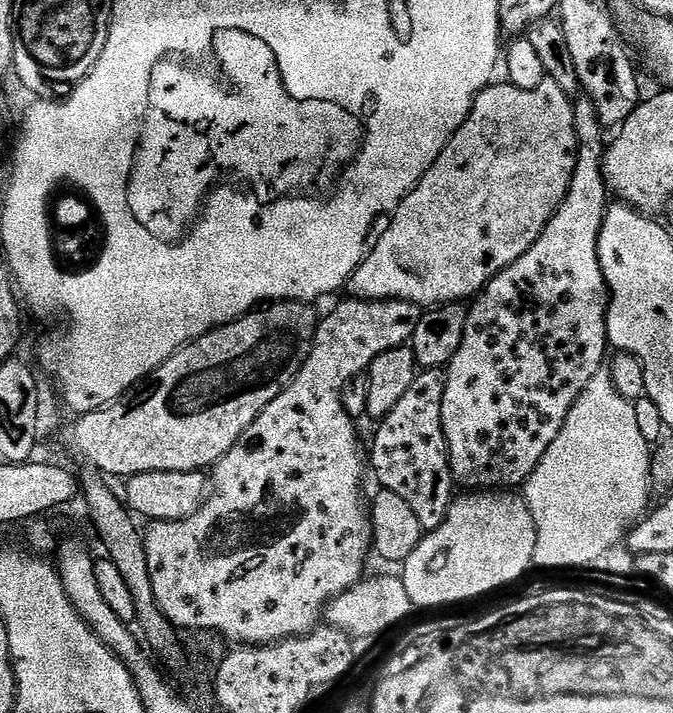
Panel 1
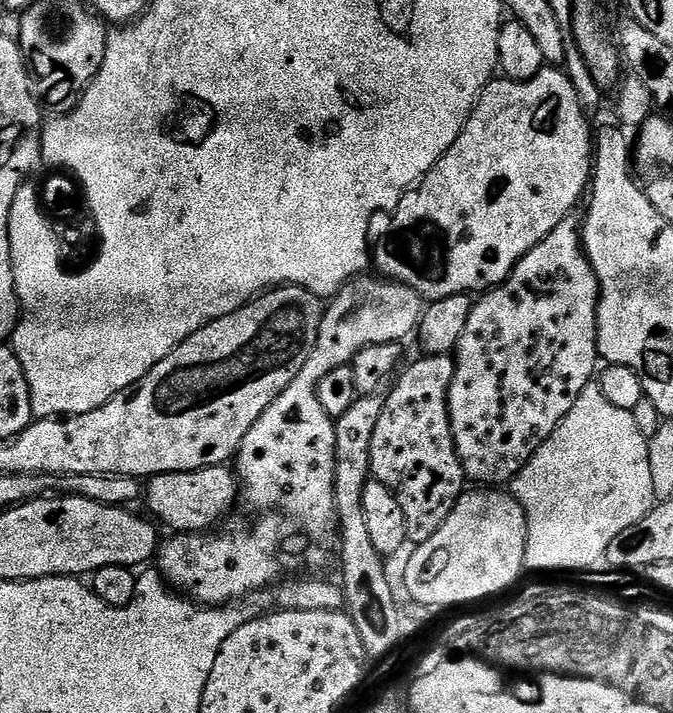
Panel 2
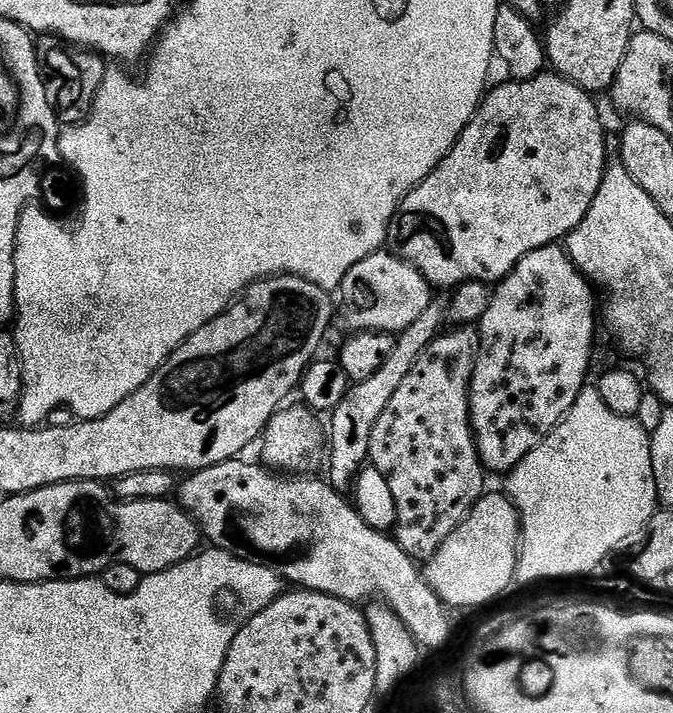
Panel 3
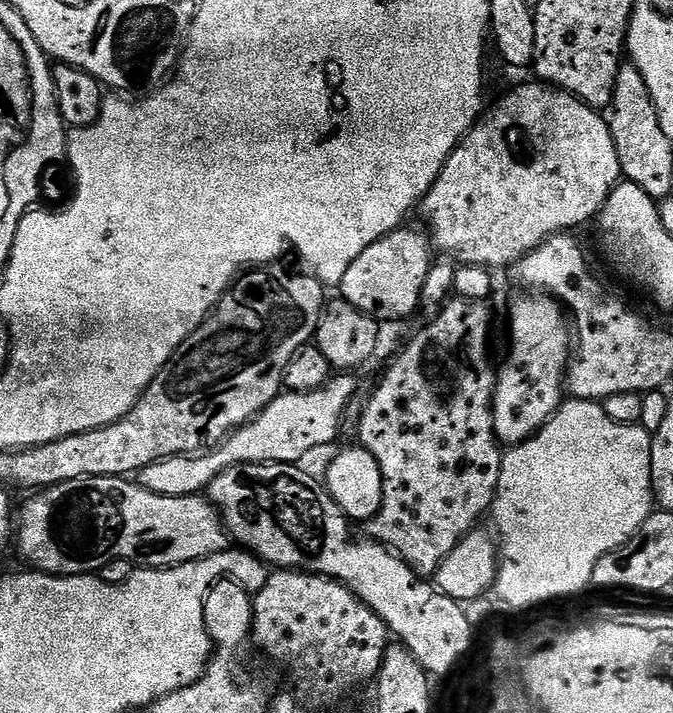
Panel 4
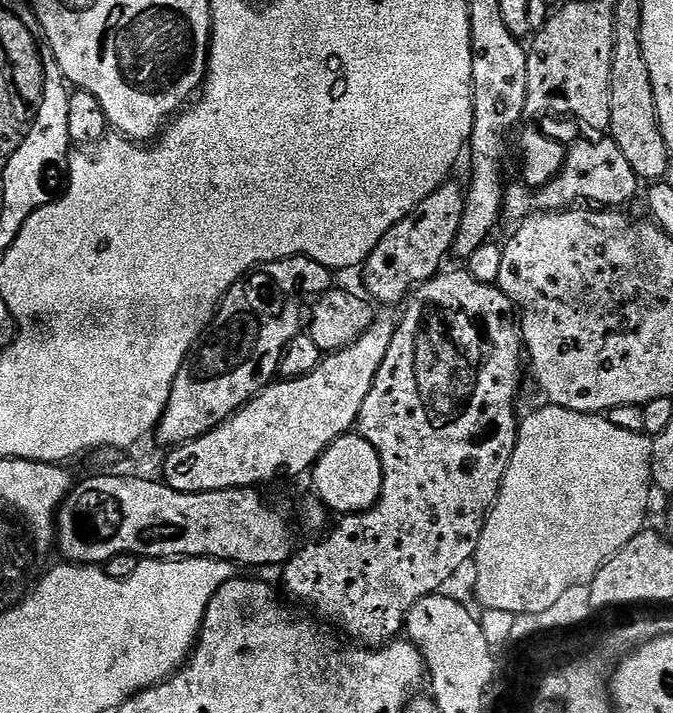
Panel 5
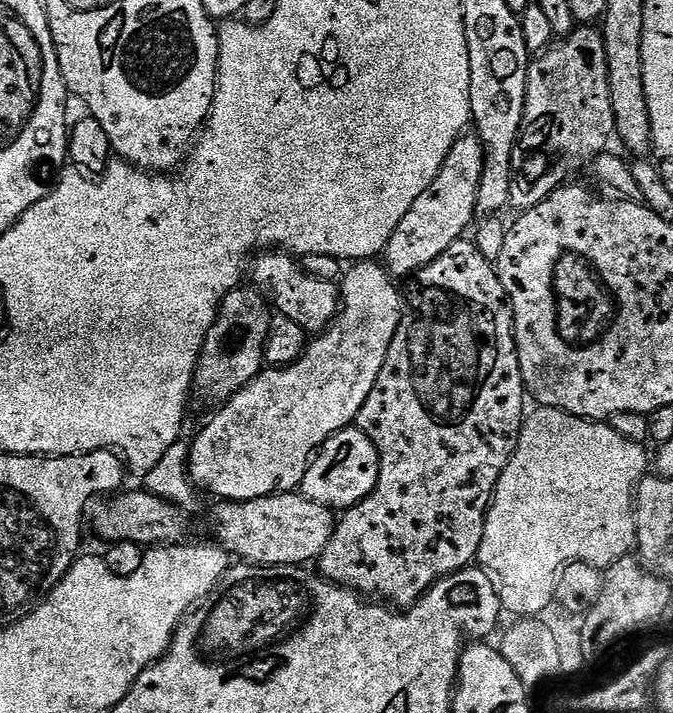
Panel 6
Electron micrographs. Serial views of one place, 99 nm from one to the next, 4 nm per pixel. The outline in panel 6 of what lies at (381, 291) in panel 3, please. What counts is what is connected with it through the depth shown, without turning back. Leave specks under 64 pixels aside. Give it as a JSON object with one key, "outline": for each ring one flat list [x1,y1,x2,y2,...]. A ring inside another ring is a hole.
{"outline":[[475,134,461,136,454,142,438,178,430,182,430,190,410,206,406,218,398,222,398,230,394,230,390,242,384,247,382,260,393,277,411,277,467,233,466,228,470,228,476,218,477,188,483,173,484,146,480,137]]}

